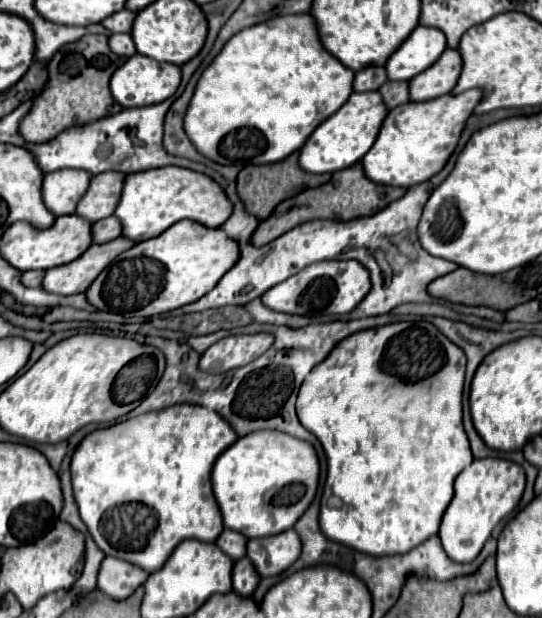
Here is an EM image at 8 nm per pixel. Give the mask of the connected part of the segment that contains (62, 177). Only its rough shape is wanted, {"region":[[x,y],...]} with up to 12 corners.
{"region":[[55,171],[43,181],[43,201],[59,215],[75,213],[89,189],[87,171]]}

